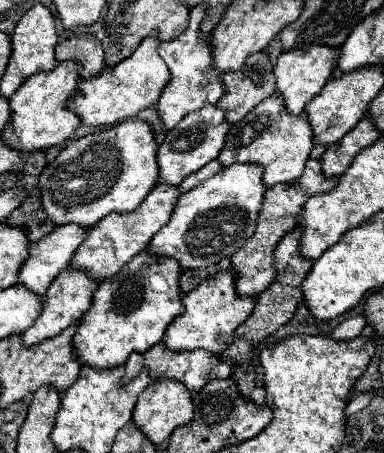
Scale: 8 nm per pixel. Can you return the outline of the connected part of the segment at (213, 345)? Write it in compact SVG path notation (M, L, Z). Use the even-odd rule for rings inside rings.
M232 270L220 272L214 278L204 280L200 286L196 286L188 296L182 298L184 312L168 324L168 330L164 332L164 346L170 350L206 350L210 354L222 354L226 346L232 342L234 330L252 314L254 310L254 298L242 298L234 292L234 276Z

